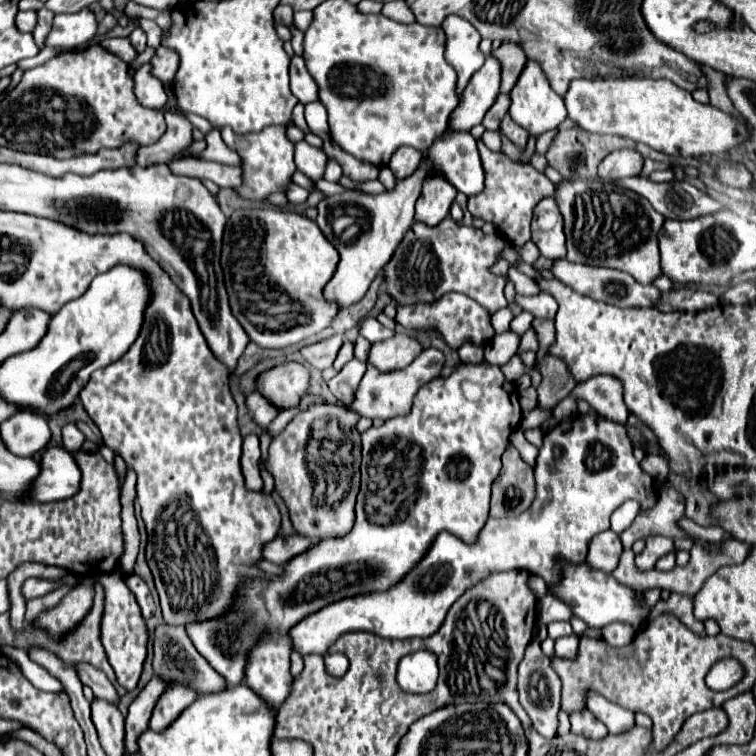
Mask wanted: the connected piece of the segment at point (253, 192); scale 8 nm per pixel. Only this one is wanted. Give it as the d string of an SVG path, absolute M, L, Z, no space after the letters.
M270 126L262 132L250 132L238 136L232 128L222 128L222 140L230 150L236 150L242 158L244 184L238 192L248 200L266 200L270 192L282 192L290 184L290 176L296 172L294 144L286 138L286 126Z

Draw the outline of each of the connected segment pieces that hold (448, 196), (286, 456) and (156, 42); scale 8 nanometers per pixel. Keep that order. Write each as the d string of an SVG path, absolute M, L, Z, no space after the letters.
M442 178L426 180L422 194L416 202L414 220L424 222L426 226L438 226L448 216L454 198L456 198L456 190L446 180Z
M322 404L322 406L312 406L308 408L306 412L298 414L270 444L268 448L268 460L266 460L266 468L270 470L270 474L274 476L274 484L276 484L276 490L278 494L284 498L288 510L290 510L290 520L296 528L298 534L310 538L312 544L318 544L320 540L326 540L326 538L338 538L338 536L344 536L346 532L350 532L350 528L354 526L354 504L356 504L356 490L350 490L350 494L334 504L334 506L326 506L326 504L314 504L312 498L312 490L314 490L314 480L310 478L308 474L308 468L306 468L306 460L304 460L304 454L306 454L306 442L308 442L308 436L310 436L310 430L312 430L312 422L316 418L336 418L340 422L342 428L350 428L350 436L358 436L360 438L360 463L361 463L361 434L356 432L356 420L358 420L358 414L350 414L348 410L342 410L340 406L336 404Z
M140 18L140 28L146 32L146 36L148 36L148 46L150 48L158 48L160 46L160 34L162 34L162 30L160 30L160 26L154 22L154 20L144 20L144 18Z

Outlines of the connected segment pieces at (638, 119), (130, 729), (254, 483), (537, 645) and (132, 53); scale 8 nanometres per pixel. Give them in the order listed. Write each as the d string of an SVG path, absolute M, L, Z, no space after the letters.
M576 78L562 96L568 118L596 134L616 134L676 156L722 154L740 144L748 132L730 114L700 104L670 80L652 78Z
M154 676L138 694L138 698L130 704L128 710L128 718L126 718L126 754L136 752L136 738L148 728L148 720L152 716L154 704L158 702L160 694L168 690L170 684L166 684L164 680L158 680L158 676Z
M250 434L244 438L242 444L242 474L246 478L246 488L260 492L264 482L258 470L258 460L260 460L260 440L256 434Z
M533 640L526 648L526 654L518 666L518 694L520 694L520 704L526 710L526 714L532 720L532 726L544 736L544 738L554 738L556 736L556 726L558 726L558 710L560 710L560 690L562 682L560 676L554 672L550 658L542 654L541 643Z
M112 38L112 40L104 40L100 46L106 48L108 52L116 54L118 58L122 58L126 64L130 64L130 62L136 58L136 50L130 46L128 38Z

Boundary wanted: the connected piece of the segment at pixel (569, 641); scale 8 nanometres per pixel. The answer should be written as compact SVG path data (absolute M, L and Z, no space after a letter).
M572 634L572 636L566 636L566 638L560 638L554 646L554 656L562 658L562 660L574 660L576 652L578 652L578 636Z

